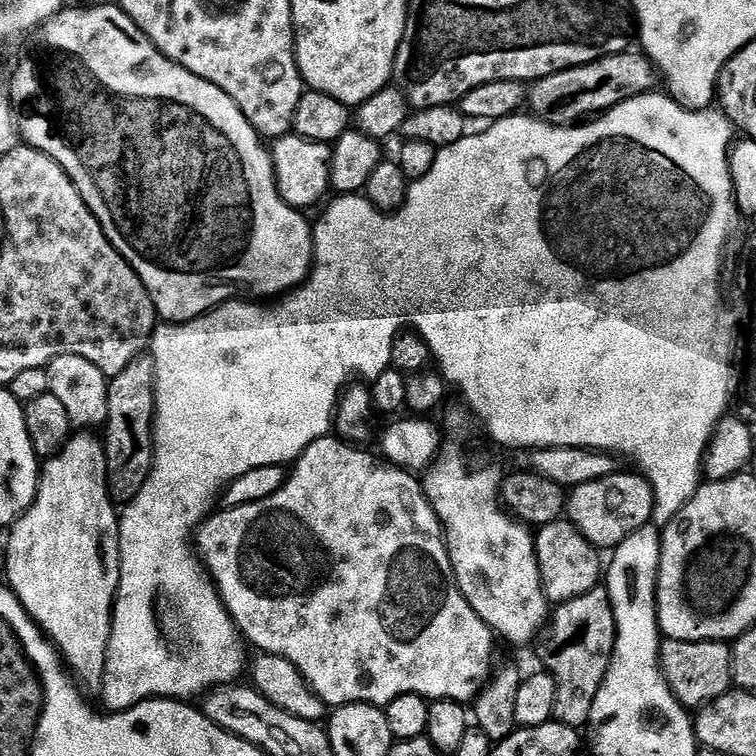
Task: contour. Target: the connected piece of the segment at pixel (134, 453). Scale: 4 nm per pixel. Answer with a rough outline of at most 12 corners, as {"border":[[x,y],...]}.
{"border":[[151,367],[111,377],[108,494],[126,506],[152,465]]}

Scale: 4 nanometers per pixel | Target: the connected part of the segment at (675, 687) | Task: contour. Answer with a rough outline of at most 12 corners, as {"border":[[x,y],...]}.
{"border":[[665,639],[660,668],[689,710],[733,687],[722,640]]}

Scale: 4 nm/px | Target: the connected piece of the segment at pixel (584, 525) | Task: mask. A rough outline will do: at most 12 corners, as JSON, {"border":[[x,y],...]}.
{"border":[[645,476],[571,489],[567,519],[597,550],[653,519]]}

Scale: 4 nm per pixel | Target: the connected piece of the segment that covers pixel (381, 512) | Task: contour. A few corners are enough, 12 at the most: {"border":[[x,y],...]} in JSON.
{"border":[[331,435],[198,529],[325,705],[475,701],[417,477]]}

